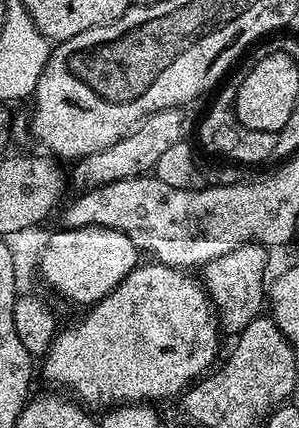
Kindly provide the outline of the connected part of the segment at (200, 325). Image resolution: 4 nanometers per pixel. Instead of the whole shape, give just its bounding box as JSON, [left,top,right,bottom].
[43,260,223,408]

